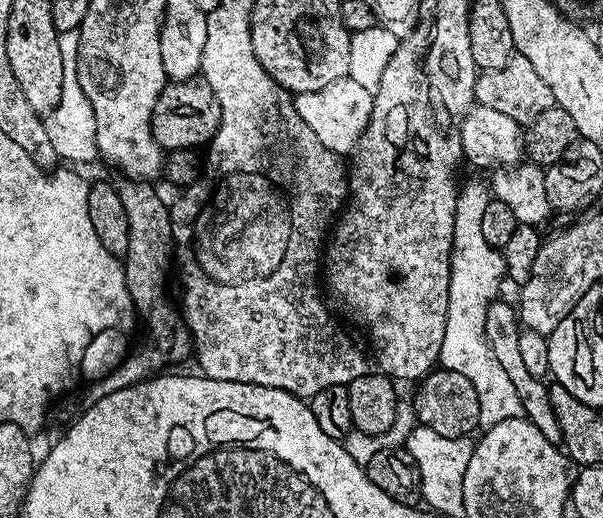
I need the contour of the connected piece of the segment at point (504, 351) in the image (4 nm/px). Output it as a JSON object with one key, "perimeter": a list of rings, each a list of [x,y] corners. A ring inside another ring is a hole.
{"perimeter":[[[496,298],[487,307],[485,314],[485,338],[489,342],[489,350],[493,350],[493,358],[497,358],[497,362],[501,362],[505,374],[509,374],[510,380],[513,381],[513,387],[517,390],[517,398],[521,398],[523,416],[526,420],[533,422],[533,426],[537,426],[537,430],[541,430],[541,434],[545,434],[545,438],[549,438],[551,444],[562,445],[563,431],[557,422],[553,402],[549,402],[548,385],[542,379],[529,374],[525,368],[524,359],[521,358],[520,331],[521,325],[517,317],[516,305],[514,303],[502,304],[502,299]]]}

